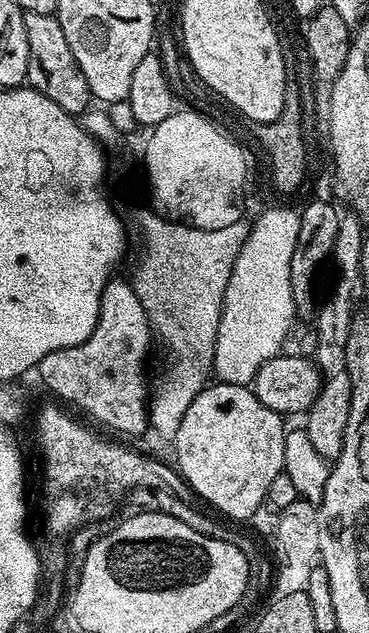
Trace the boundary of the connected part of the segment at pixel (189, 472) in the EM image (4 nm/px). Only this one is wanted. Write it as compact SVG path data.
M212 382L194 398L178 426L174 439L175 467L201 501L213 504L217 513L225 512L236 520L244 520L259 510L260 503L263 505L267 501L270 482L284 471L284 420L281 413L262 406L251 387Z

